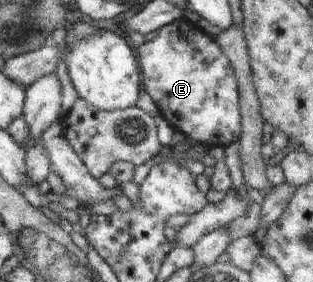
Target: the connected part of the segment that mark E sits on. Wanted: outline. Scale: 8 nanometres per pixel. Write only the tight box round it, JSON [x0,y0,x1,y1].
[134,18,242,148]

